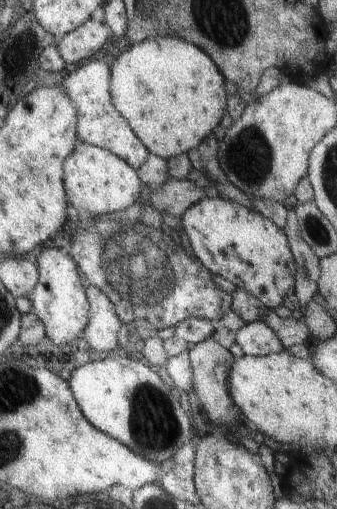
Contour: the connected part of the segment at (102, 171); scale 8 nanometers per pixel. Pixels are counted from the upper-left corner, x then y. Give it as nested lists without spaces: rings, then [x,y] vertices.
[[[76,142],[62,163],[61,173],[66,204],[75,210],[84,210],[93,217],[117,214],[139,198],[141,183],[136,172],[108,150],[84,142]]]

